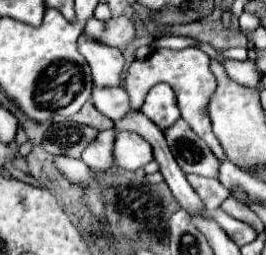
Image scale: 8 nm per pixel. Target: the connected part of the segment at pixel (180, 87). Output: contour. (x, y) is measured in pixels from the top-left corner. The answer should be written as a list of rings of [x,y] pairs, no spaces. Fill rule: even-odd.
[[[192,47],[192,49],[182,49],[182,51],[170,51],[170,49],[158,49],[154,51],[146,61],[134,61],[130,67],[128,67],[128,73],[126,73],[126,79],[124,79],[124,89],[126,93],[130,95],[130,101],[132,101],[132,107],[134,109],[140,109],[142,107],[142,101],[146,97],[146,93],[156,85],[156,83],[168,83],[176,97],[178,97],[178,107],[180,107],[180,113],[182,113],[182,119],[192,127],[192,131],[202,137],[206,141],[206,145],[212,149],[212,153],[218,157],[218,161],[224,161],[226,155],[218,143],[218,139],[214,137],[212,133],[212,125],[210,125],[210,117],[206,113],[206,105],[210,101],[210,93],[214,93],[216,89],[216,77],[210,73],[208,69],[208,63],[210,63],[210,57]]]

